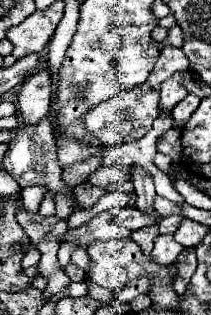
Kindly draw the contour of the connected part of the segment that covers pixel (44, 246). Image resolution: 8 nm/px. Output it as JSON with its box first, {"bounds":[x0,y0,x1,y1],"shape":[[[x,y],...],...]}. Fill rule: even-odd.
{"bounds":[17,206,71,298],"shape":[[[23,206],[19,208],[17,222],[21,228],[27,232],[35,248],[41,252],[41,262],[39,262],[39,272],[47,278],[47,288],[43,290],[43,296],[49,298],[51,294],[63,292],[67,284],[71,282],[63,270],[59,270],[57,264],[57,250],[61,244],[61,236],[67,232],[67,222],[57,220],[53,216],[33,216]]]}

